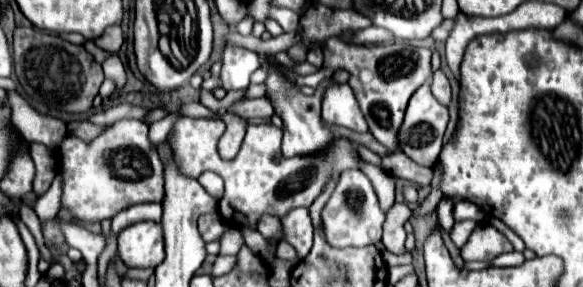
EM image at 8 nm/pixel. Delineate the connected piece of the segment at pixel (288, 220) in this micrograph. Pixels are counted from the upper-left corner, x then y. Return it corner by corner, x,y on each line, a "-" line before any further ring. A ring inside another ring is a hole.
295,208
281,220
281,224
285,230
285,241
293,244
301,256
305,256
313,244
313,226
309,210

